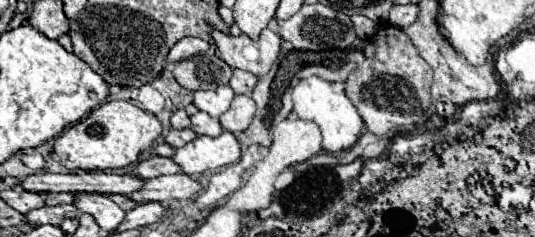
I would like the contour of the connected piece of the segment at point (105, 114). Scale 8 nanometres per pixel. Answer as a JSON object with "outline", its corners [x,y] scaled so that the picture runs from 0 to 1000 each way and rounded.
{"outline":[[[207,426],[174,460],[163,485],[163,511],[125,536],[103,586],[103,646],[110,662],[110,688],[133,722],[222,713],[249,696],[260,646],[279,629],[297,570],[301,570],[301,519],[286,477],[275,477],[237,426]]]}

